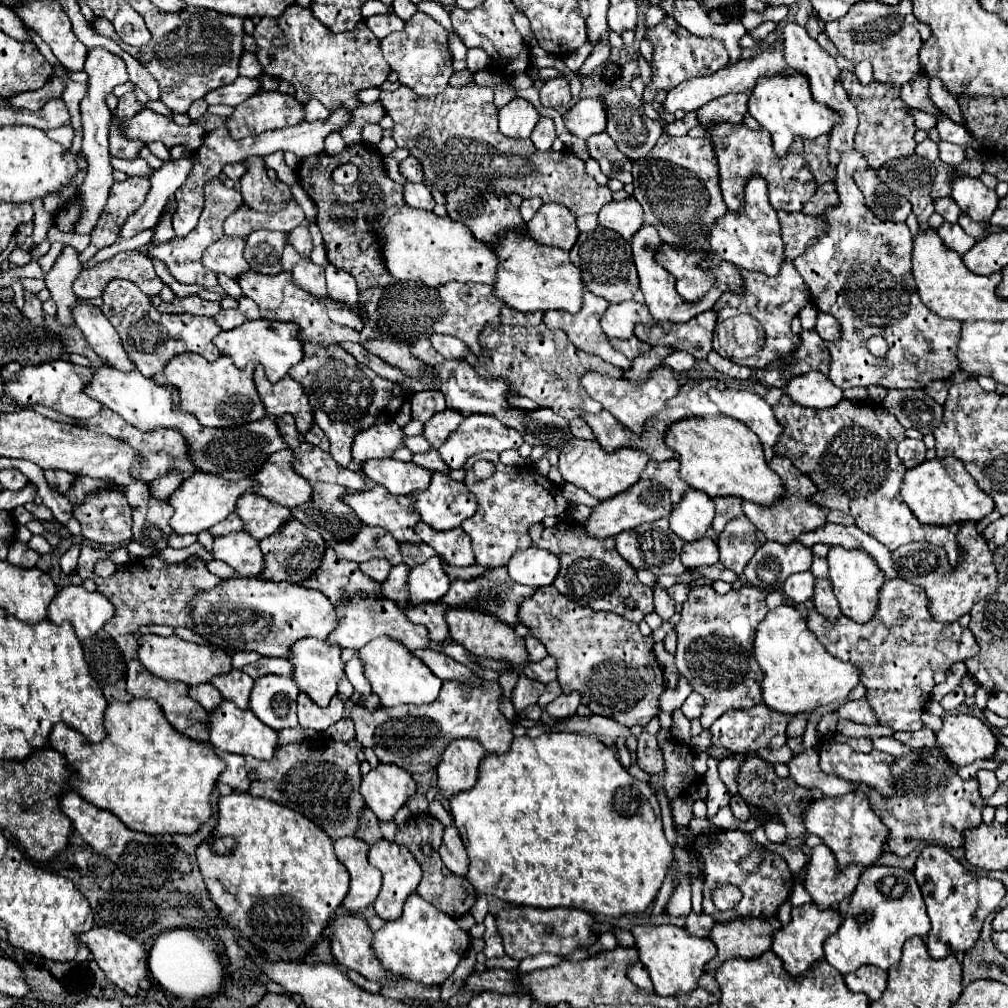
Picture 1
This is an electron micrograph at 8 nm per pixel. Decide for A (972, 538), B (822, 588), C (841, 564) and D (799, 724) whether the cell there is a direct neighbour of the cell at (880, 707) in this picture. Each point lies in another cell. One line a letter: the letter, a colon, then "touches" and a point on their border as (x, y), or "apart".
A: touches (926, 601)
B: touches (826, 618)
C: touches (875, 612)
D: apart

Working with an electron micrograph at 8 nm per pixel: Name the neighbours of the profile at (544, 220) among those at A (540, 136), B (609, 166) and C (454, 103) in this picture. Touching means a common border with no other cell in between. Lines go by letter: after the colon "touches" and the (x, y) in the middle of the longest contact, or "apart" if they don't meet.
A: apart
B: apart
C: touches (562, 206)

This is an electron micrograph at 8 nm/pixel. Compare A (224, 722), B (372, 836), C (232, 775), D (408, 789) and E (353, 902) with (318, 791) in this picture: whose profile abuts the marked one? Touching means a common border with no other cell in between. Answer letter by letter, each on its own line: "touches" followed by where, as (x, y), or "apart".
A: touches (262, 759)
B: touches (359, 821)
C: touches (247, 773)
D: touches (360, 792)
E: touches (344, 836)

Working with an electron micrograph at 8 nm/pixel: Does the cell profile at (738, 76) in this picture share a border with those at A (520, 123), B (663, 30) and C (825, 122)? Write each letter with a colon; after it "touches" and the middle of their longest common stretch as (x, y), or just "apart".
A: apart
B: touches (698, 77)
C: touches (772, 75)

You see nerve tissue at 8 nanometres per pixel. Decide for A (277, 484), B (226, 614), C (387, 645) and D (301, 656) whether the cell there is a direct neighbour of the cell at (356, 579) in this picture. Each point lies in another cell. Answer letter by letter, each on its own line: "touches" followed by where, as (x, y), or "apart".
A: apart
B: touches (320, 592)
C: apart
D: apart

